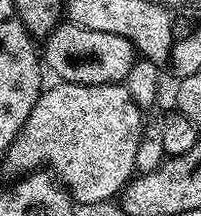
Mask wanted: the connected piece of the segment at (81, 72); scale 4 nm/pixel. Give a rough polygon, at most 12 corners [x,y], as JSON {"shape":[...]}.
{"shape":[[69,23],[40,57],[57,80],[116,85],[132,71],[131,41]]}

